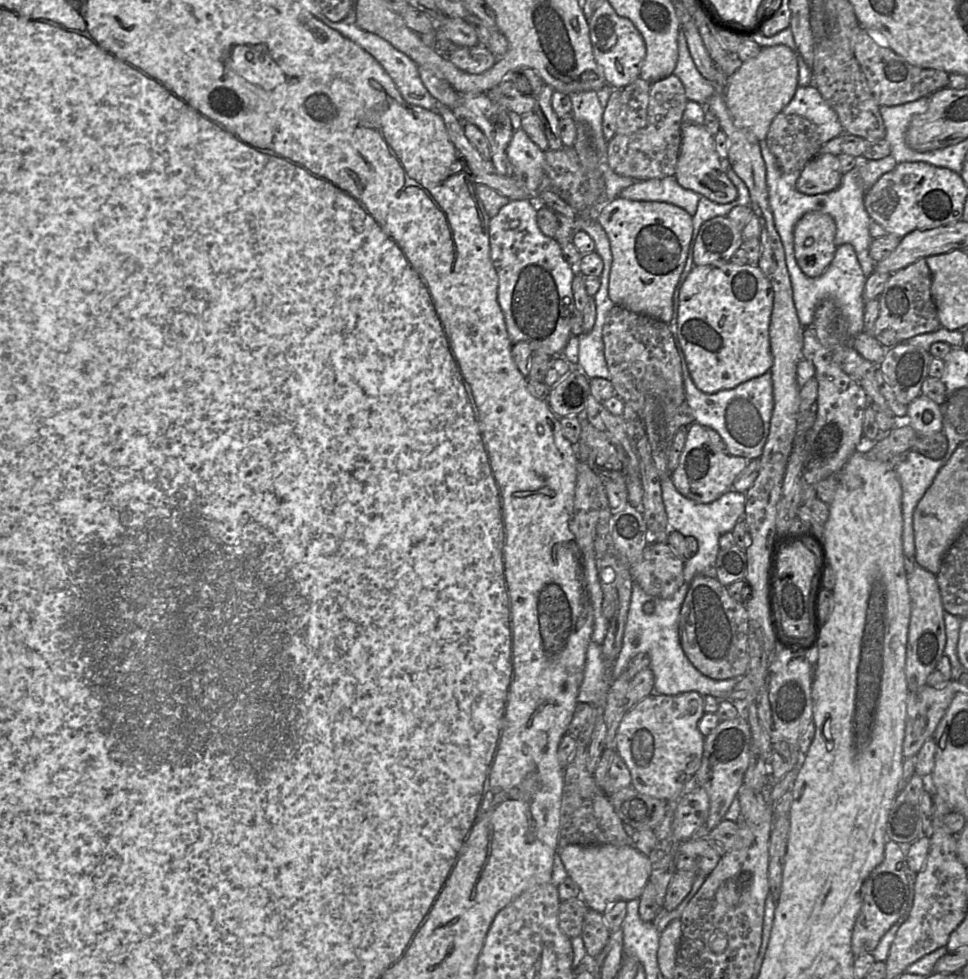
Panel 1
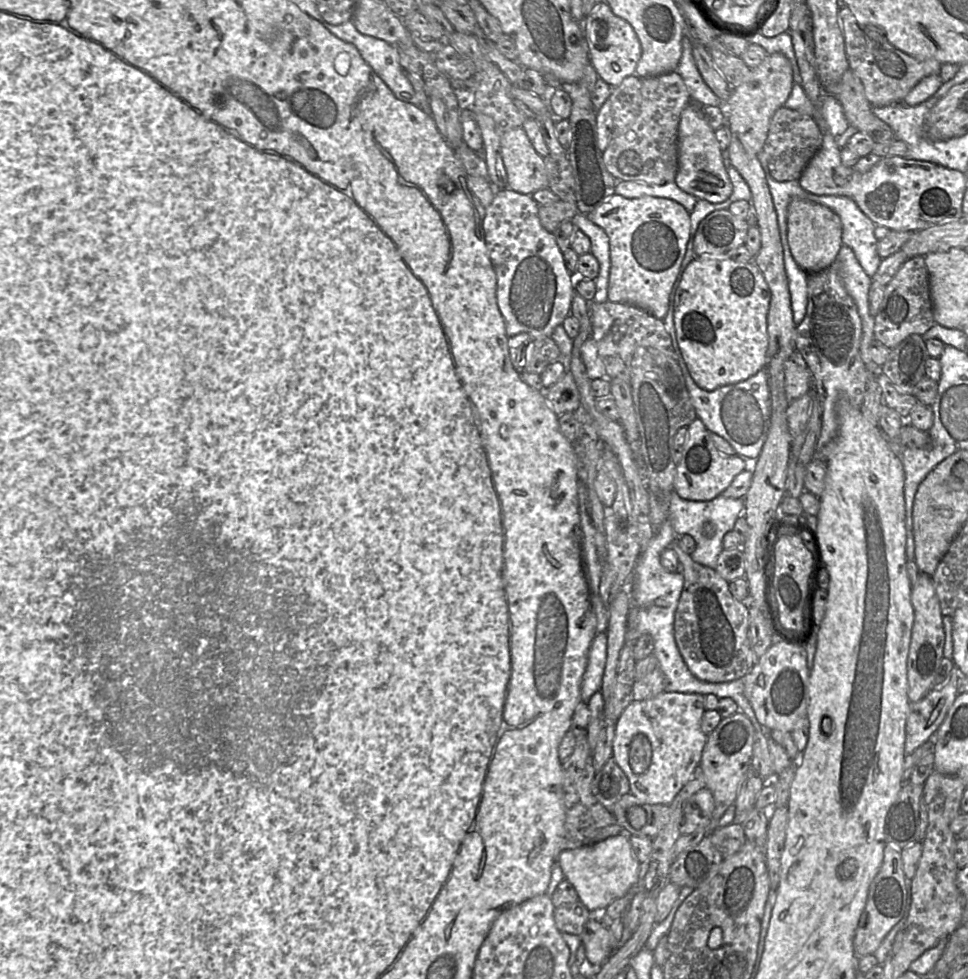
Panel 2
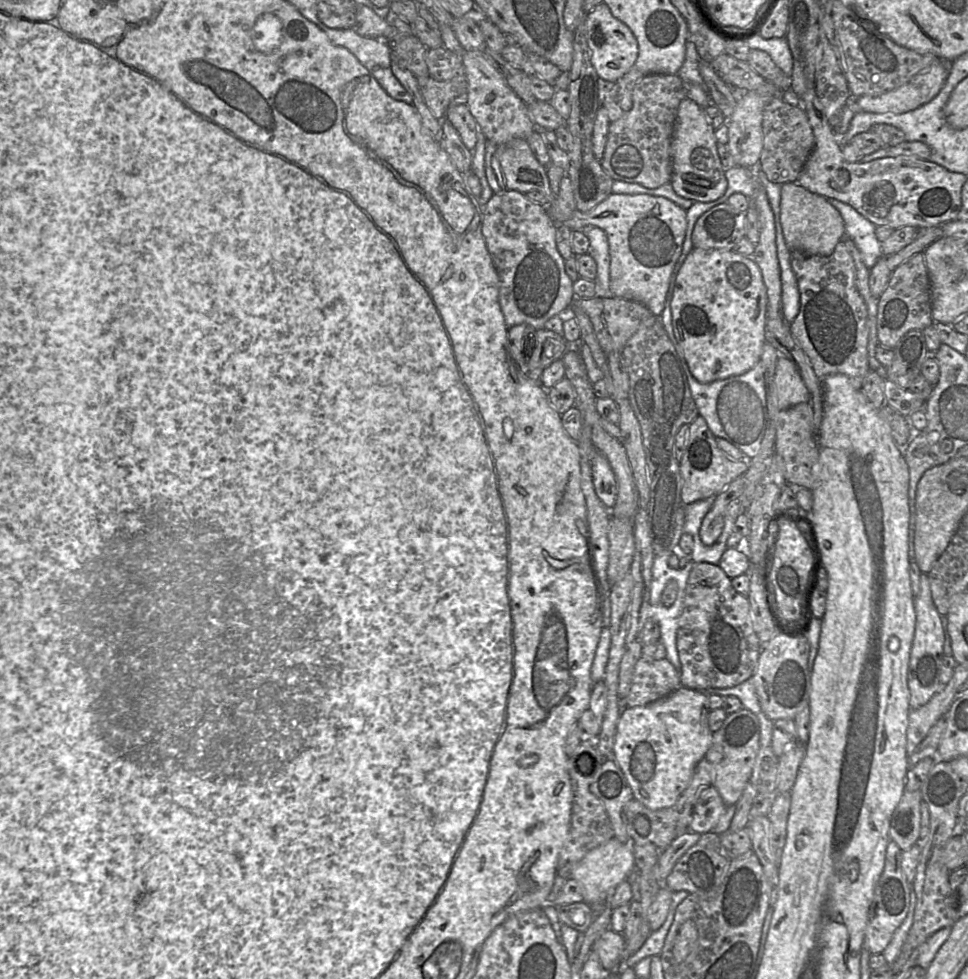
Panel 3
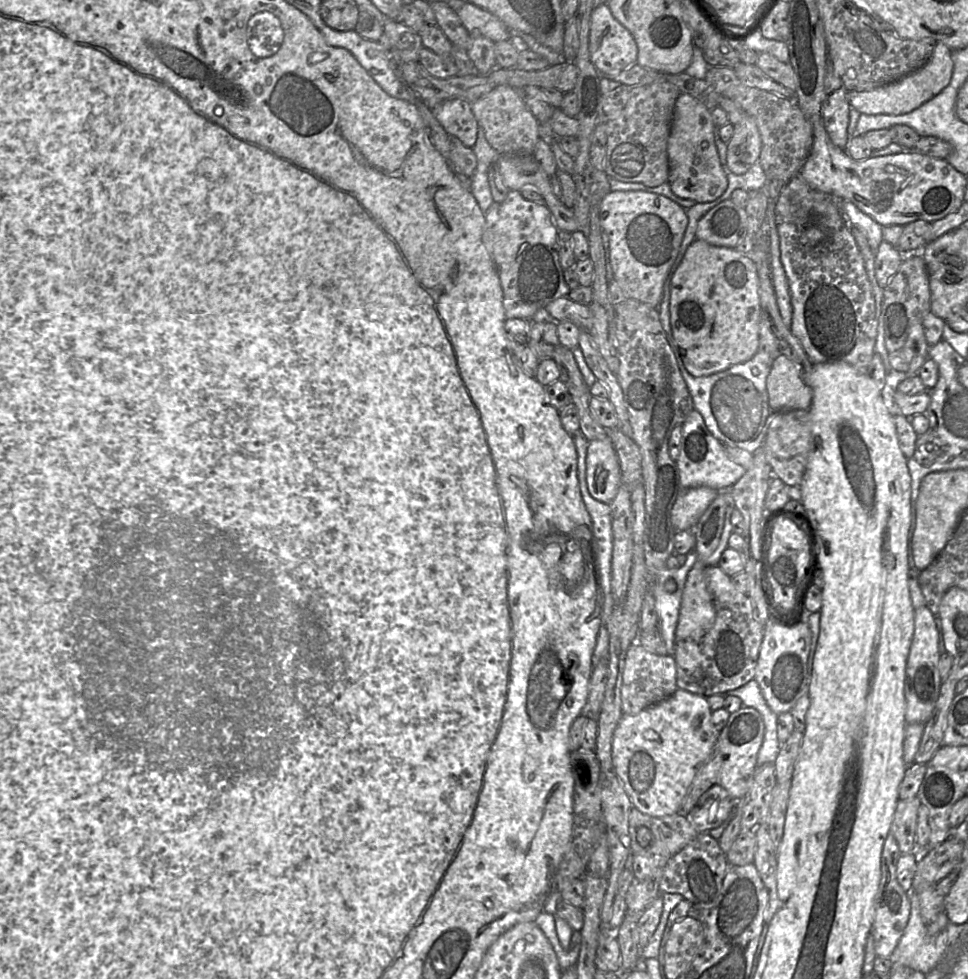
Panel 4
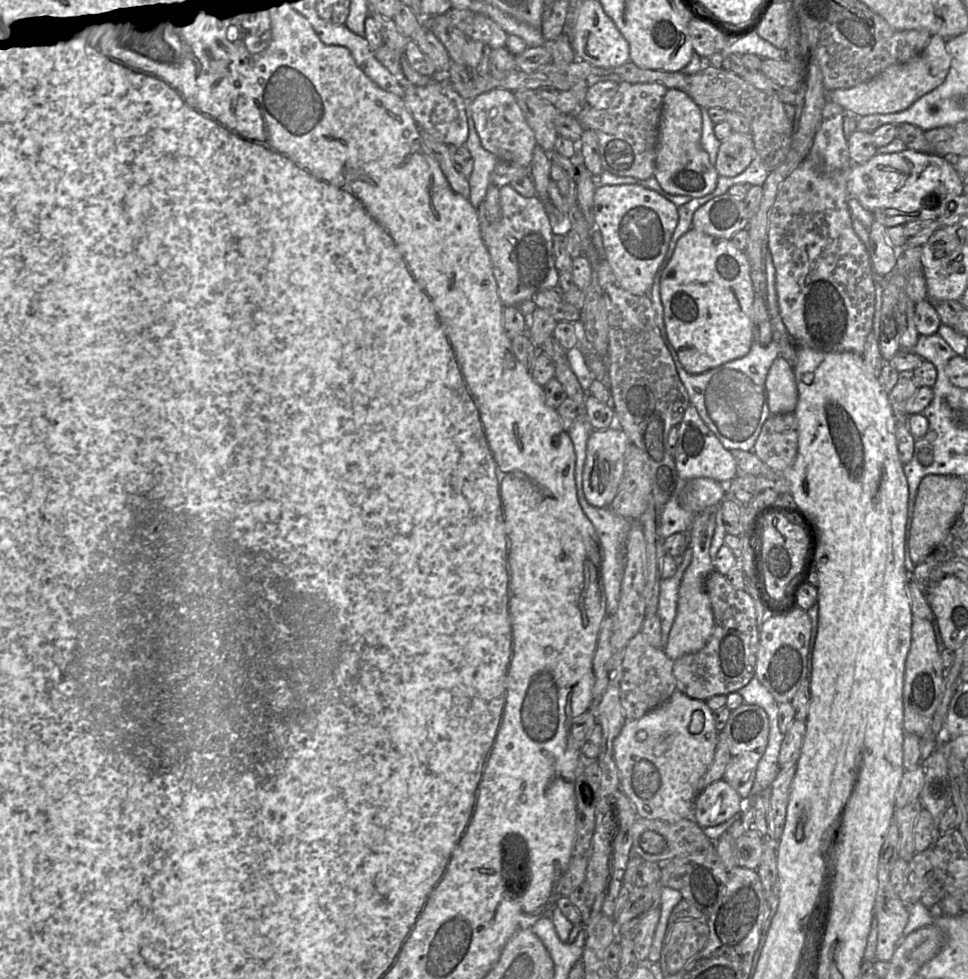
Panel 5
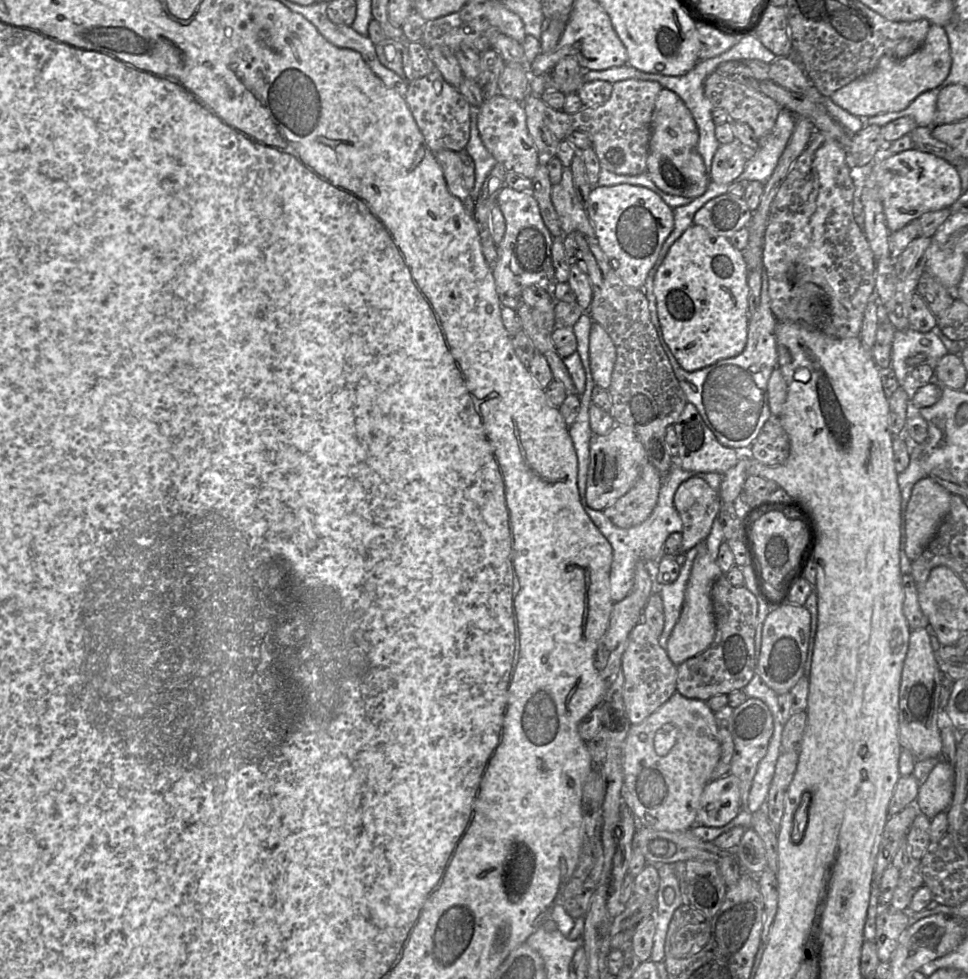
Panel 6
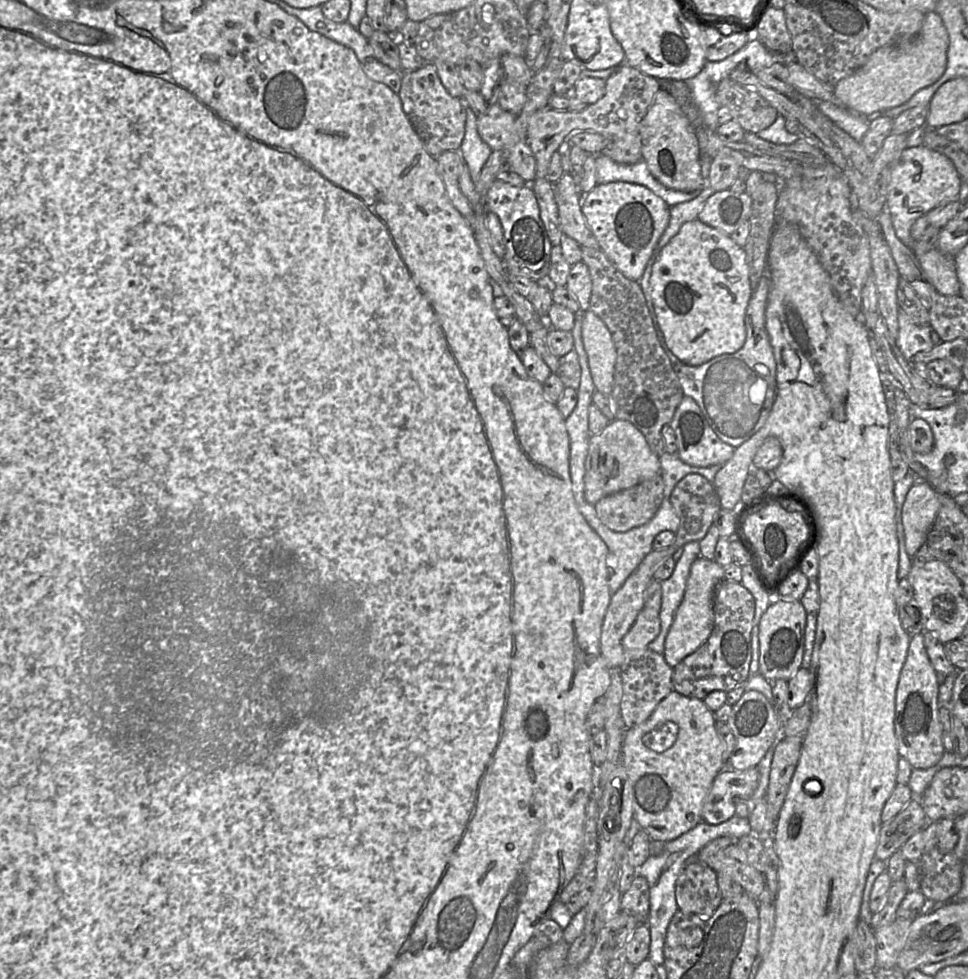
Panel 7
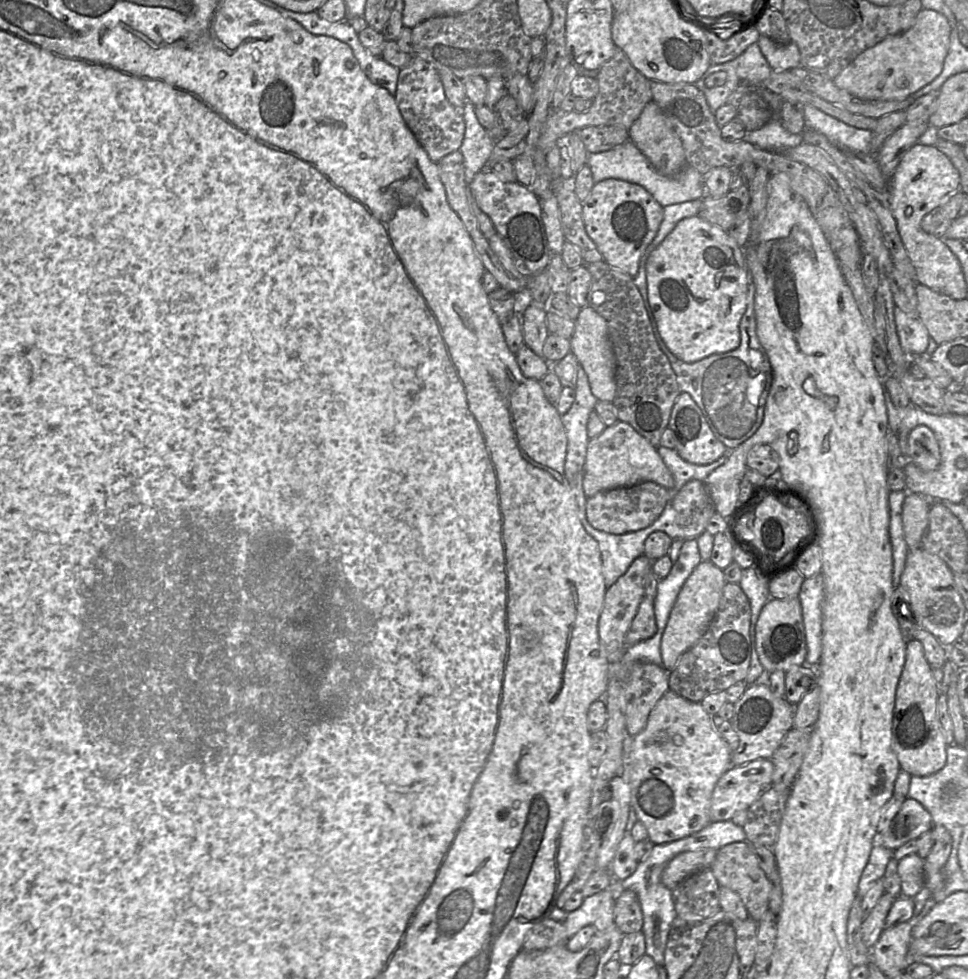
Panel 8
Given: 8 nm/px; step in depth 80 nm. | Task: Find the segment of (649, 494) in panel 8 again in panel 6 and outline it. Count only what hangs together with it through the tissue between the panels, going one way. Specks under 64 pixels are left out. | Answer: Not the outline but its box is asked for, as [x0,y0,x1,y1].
[603,462,661,528]

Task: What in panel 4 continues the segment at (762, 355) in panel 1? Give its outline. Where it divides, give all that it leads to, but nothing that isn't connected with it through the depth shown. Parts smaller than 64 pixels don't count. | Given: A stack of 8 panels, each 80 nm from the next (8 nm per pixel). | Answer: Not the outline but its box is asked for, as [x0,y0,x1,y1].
[669,239,763,376]

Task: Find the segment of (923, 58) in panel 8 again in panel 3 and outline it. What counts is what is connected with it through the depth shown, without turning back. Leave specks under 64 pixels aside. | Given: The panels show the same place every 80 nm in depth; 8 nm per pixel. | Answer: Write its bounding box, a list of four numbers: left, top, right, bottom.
[856,59,948,113]

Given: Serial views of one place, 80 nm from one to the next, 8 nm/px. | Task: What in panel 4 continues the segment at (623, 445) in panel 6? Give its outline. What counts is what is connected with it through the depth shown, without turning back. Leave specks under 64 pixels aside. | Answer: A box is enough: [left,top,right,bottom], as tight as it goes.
[586,438,621,504]

